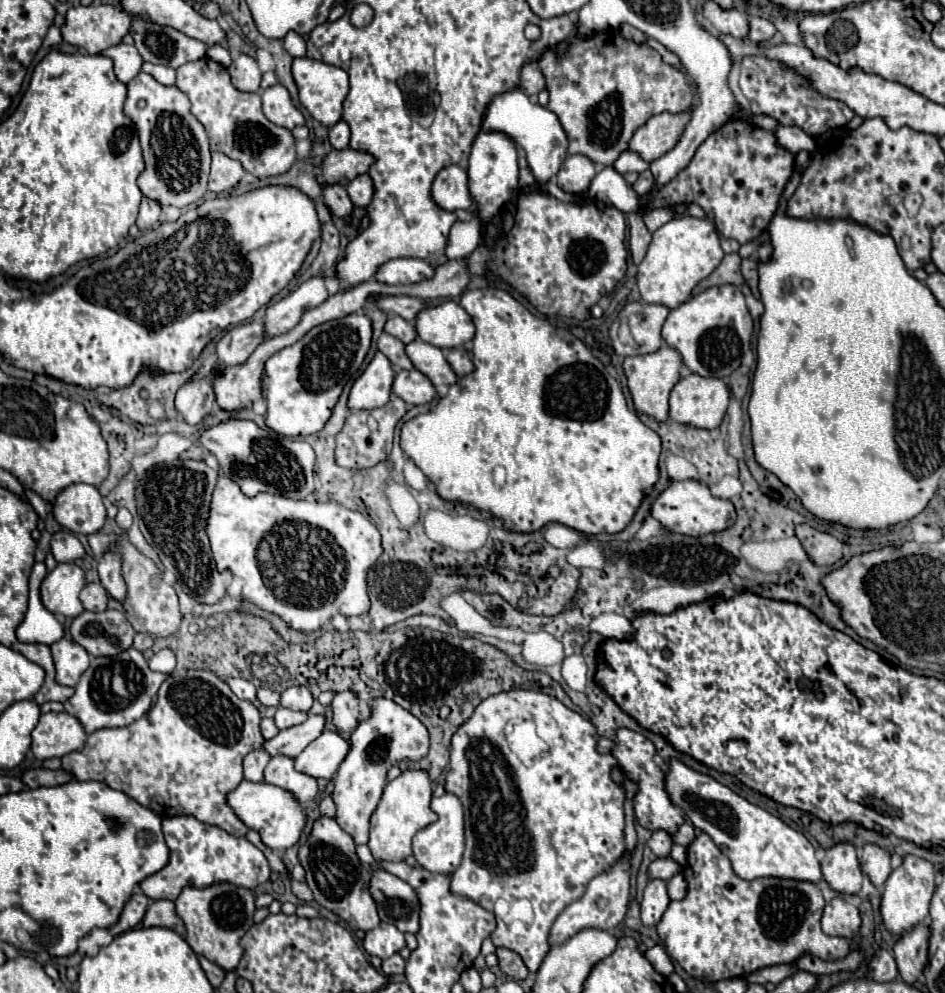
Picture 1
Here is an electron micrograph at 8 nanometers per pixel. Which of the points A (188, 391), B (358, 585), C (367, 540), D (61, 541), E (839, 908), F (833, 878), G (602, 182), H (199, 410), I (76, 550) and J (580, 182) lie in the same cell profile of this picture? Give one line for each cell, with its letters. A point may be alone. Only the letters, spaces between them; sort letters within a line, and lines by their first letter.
A H
B C
D I
E
F
G
J

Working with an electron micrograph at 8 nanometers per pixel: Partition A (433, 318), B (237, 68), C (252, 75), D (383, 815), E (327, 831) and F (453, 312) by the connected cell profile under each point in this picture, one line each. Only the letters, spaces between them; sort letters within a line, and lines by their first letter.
A F
B C
D
E

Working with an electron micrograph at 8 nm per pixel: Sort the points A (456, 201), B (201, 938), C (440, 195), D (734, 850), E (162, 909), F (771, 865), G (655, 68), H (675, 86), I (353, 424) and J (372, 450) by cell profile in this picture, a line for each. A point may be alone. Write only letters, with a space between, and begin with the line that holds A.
A C
B
D F
E
G H
I J

